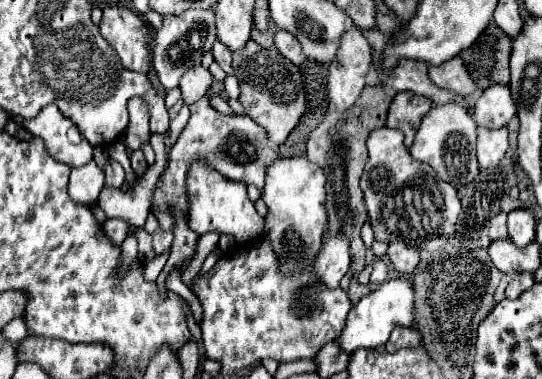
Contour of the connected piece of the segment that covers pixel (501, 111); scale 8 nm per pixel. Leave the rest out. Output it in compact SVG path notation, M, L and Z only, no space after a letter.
M492 85L474 105L474 121L486 129L498 129L508 125L516 115L516 101L512 97L510 85Z

